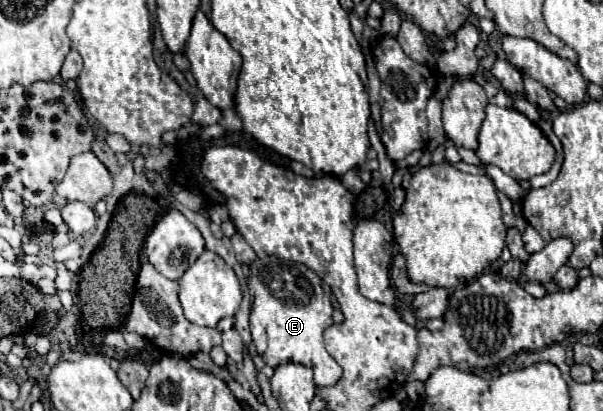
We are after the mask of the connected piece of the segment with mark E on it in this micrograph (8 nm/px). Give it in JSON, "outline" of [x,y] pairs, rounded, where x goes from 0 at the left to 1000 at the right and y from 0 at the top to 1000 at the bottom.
{"outline":[[[453,620],[416,640],[410,684],[420,723],[413,791],[420,839],[433,873],[449,893],[479,878],[516,893],[526,942],[552,942],[566,922],[569,903],[542,859],[536,825],[536,805],[552,791],[549,698],[536,689],[532,674],[512,650]]]}

